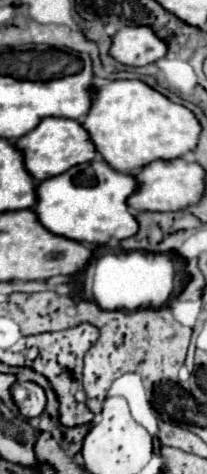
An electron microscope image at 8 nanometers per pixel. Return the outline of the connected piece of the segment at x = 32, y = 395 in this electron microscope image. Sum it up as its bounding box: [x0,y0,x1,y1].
[18,382,46,418]

